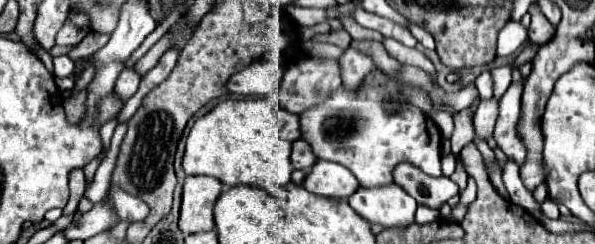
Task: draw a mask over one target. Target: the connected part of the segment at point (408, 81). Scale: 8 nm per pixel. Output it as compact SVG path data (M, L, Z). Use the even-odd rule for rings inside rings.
M402 66L396 76L388 76L382 70L378 70L372 72L356 92L340 86L334 92L330 92L326 100L304 110L300 114L302 140L310 144L316 158L346 166L358 178L362 188L378 188L392 184L392 170L400 162L408 162L428 176L442 176L440 140L436 138L442 134L434 124L432 114L408 102L402 86L422 90L430 98L432 108L438 112L458 112L462 108L468 108L478 96L474 84L468 84L458 92L446 92L434 84L434 78L430 74L416 66ZM388 102L398 102L400 108L388 112L384 108Z

